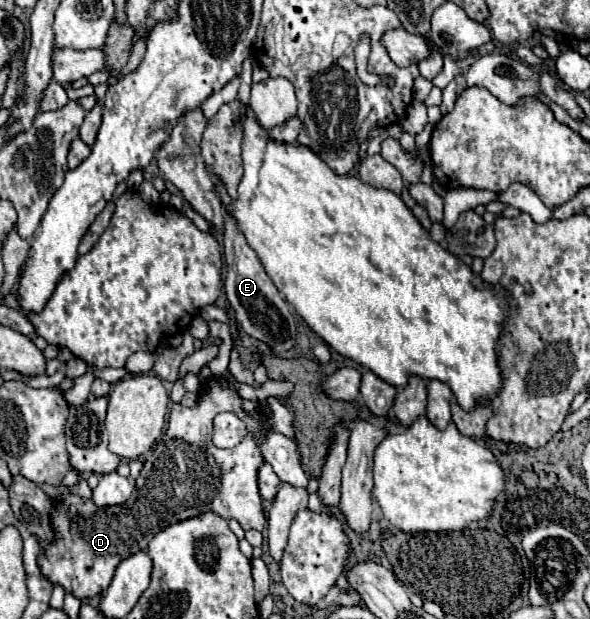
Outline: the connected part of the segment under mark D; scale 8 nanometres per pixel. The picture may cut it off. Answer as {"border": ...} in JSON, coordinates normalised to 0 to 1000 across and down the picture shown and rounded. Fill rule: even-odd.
{"border":[[[354,609],[341,628],[344,635],[327,658],[310,658],[303,651],[290,658],[283,696],[242,748],[232,780],[232,813],[225,819],[195,816],[171,822],[158,816],[158,809],[141,809],[131,800],[110,800],[93,809],[90,848],[100,874],[76,880],[76,897],[69,900],[69,922],[76,922],[86,942],[107,945],[110,955],[124,955],[134,968],[161,964],[188,942],[195,916],[212,900],[239,890],[229,871],[249,871],[253,877],[273,858],[273,845],[280,855],[283,848],[337,835],[351,826],[385,842],[402,838],[415,858],[446,858],[453,838],[442,816],[436,761],[449,745],[436,709],[453,703],[456,693],[412,664],[412,645],[402,638],[398,625],[378,622],[368,609]],[[378,664],[402,667],[422,693],[419,706],[395,725],[371,725],[358,712],[361,677]]]}

